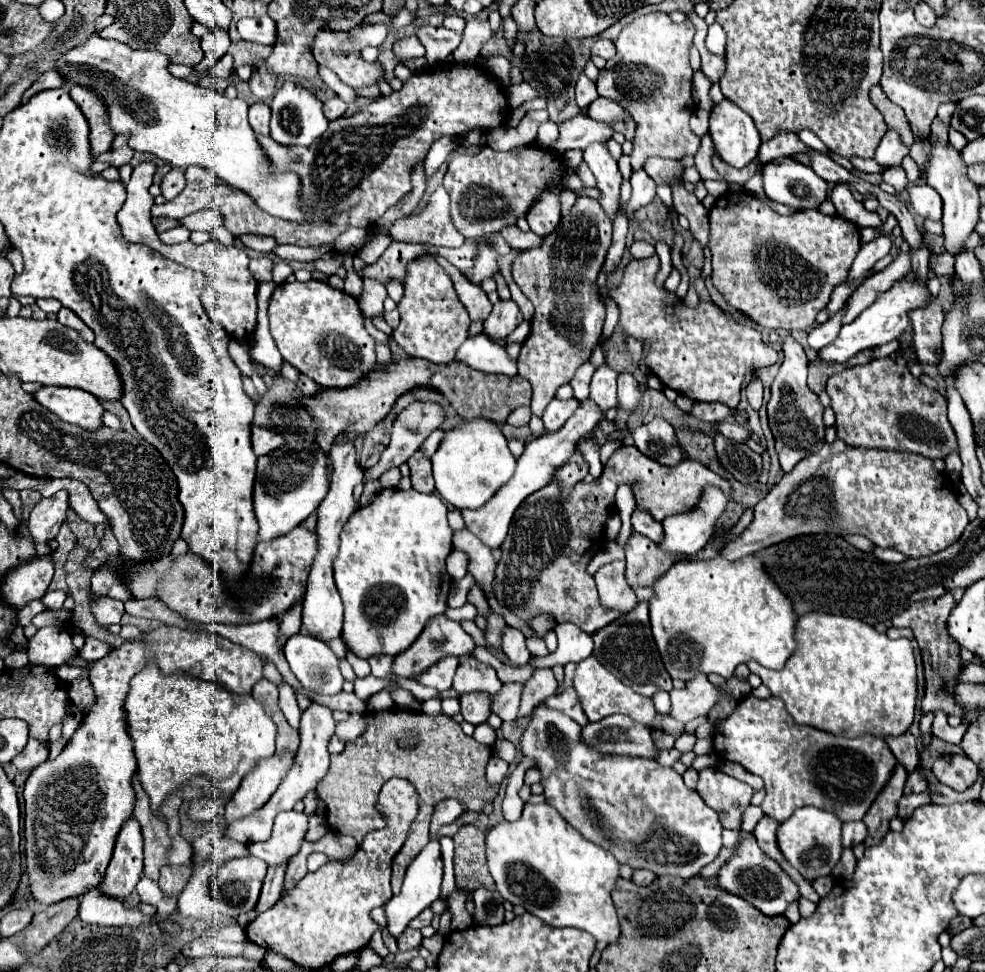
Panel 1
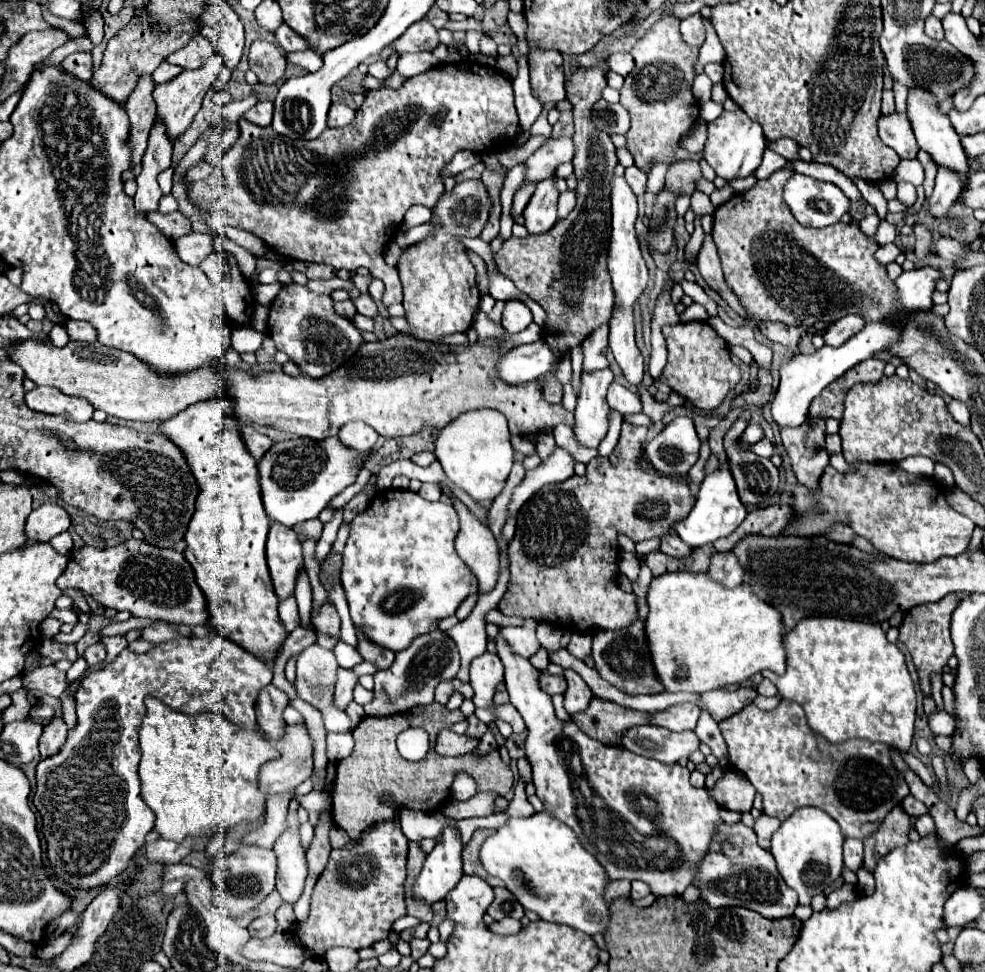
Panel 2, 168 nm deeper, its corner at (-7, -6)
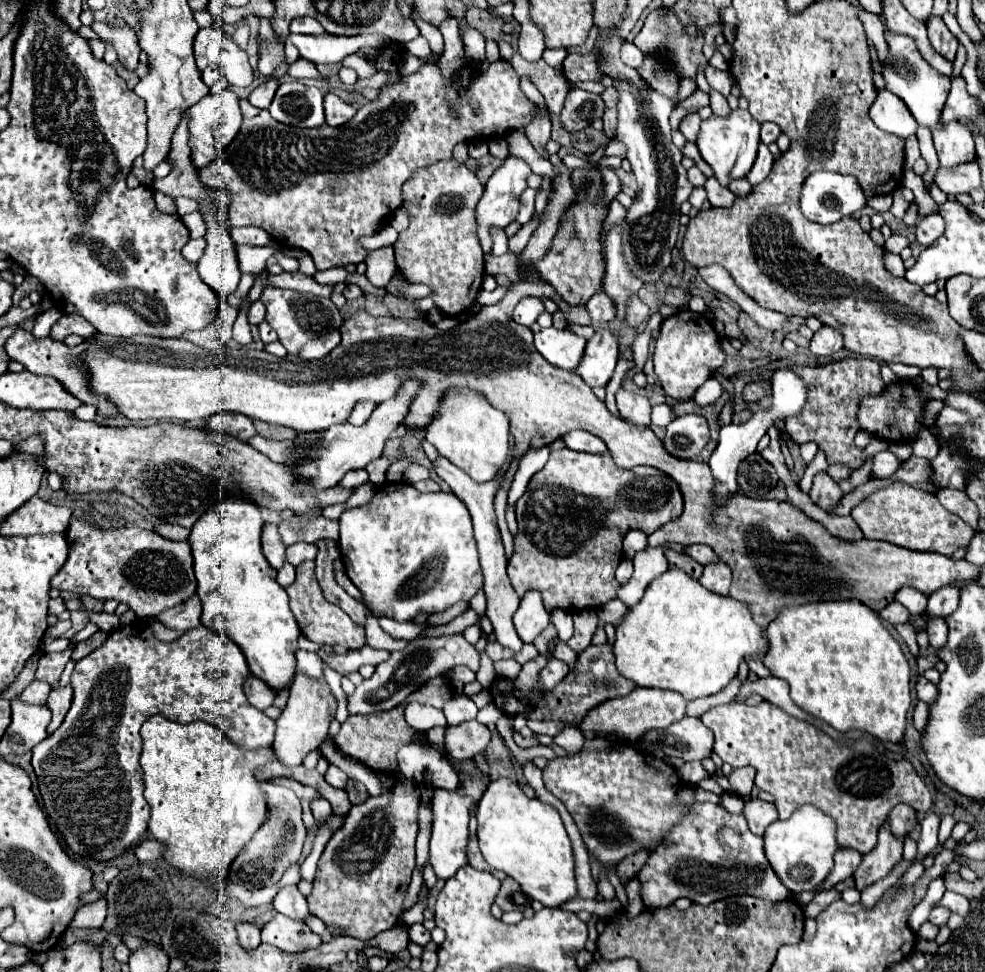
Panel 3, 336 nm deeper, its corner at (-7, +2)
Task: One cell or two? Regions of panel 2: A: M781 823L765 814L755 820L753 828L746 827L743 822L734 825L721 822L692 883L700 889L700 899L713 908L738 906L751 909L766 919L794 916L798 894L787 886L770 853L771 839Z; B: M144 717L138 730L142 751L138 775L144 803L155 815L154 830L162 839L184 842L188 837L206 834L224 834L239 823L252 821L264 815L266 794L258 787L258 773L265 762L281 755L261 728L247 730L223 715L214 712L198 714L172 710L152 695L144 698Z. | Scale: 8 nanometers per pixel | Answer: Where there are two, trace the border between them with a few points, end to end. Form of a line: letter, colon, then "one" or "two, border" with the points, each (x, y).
A: two, border (753, 828), (757, 843), (769, 850)
B: one

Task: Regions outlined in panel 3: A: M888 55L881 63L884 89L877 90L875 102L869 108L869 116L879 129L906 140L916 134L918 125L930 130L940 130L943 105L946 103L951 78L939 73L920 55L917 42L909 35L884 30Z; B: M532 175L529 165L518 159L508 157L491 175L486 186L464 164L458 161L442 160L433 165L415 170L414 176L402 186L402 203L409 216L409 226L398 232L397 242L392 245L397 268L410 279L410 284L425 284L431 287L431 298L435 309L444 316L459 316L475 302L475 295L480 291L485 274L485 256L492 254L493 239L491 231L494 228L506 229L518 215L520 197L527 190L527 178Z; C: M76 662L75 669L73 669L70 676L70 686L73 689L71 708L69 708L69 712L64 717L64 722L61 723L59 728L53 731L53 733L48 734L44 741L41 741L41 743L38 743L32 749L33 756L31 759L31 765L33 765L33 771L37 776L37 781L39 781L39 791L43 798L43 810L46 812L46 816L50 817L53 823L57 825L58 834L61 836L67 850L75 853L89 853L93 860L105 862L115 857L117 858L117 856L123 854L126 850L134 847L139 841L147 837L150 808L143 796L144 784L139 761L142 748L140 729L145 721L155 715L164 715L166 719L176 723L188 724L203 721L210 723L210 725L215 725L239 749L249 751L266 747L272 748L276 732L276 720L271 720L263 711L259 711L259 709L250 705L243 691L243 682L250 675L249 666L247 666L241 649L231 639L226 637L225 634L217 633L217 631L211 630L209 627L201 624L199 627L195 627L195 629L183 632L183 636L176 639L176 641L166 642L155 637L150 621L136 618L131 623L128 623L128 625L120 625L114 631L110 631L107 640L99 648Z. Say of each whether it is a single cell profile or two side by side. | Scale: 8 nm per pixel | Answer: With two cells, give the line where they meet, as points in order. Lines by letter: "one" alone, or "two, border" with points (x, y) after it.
A: two, border (884, 88), (894, 93), (903, 102), (918, 124)
B: two, border (484, 186), (474, 206), (474, 219), (475, 234), (485, 255)
C: one

